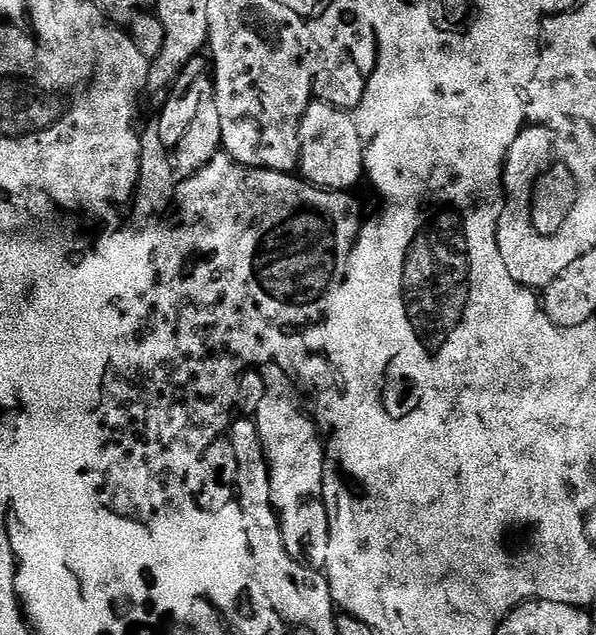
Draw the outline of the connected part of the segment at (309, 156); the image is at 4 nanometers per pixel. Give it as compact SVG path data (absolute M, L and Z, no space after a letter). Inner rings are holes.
M326 101L313 102L299 123L301 178L326 190L350 191L365 174L365 142L357 118Z

